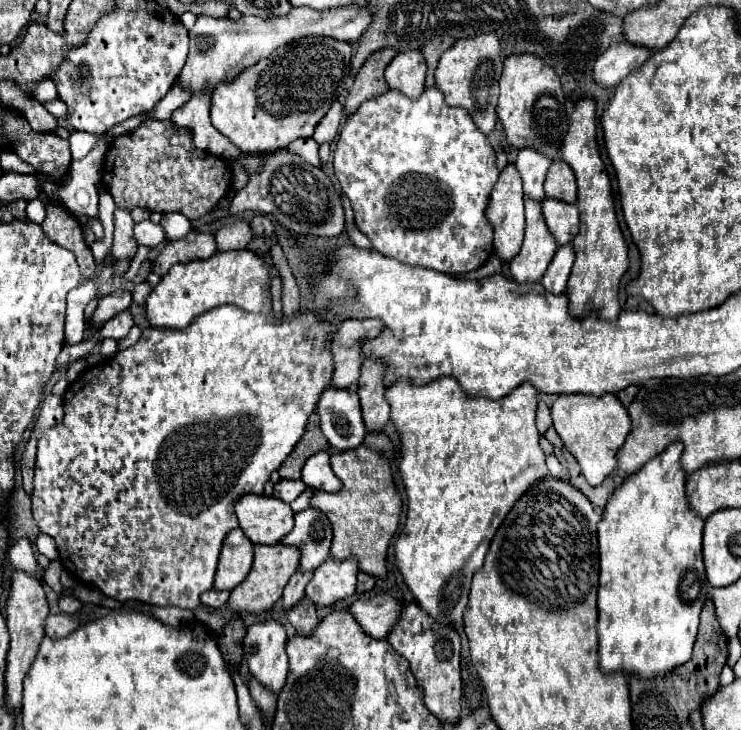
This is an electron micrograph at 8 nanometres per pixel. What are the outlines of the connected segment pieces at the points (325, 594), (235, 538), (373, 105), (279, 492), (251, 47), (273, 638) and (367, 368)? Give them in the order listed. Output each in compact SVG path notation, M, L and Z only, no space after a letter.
M330 557L314 571L314 577L306 585L306 597L322 607L334 605L336 601L354 595L356 575L356 559L346 559L338 563Z
M232 529L224 539L224 551L220 551L220 563L214 579L216 591L232 591L248 573L254 559L254 545L242 533Z
M436 87L426 89L418 101L408 101L408 97L400 95L400 91L392 91L390 89L380 99L370 99L368 103L362 103L360 111L350 115L350 119L342 127L342 133L340 133L340 139L338 139L338 147L336 147L336 153L334 153L334 161L336 161L334 173L336 173L338 181L340 181L342 193L352 203L356 225L370 239L374 251L380 251L382 255L398 259L400 263L406 263L406 265L412 265L412 267L434 269L434 271L440 271L440 273L446 273L446 275L464 275L464 273L476 271L478 267L482 267L488 261L488 247L490 247L490 255L492 255L492 227L484 219L484 209L488 205L490 191L492 191L492 187L498 181L496 153L490 147L488 137L482 135L476 129L476 125L472 123L472 117L464 109L460 109L460 107L448 107Z
M280 479L276 485L274 485L274 497L284 501L284 503L292 503L302 491L306 489L306 483L304 481L292 481L292 479Z
M294 7L288 15L278 19L240 17L238 21L230 21L228 17L214 19L208 15L198 15L196 25L190 31L190 49L178 83L182 89L190 91L190 95L212 95L216 85L234 81L244 69L270 57L278 47L296 39L324 35L346 43L358 41L364 33L364 27L368 27L368 15L368 7L364 7L364 11L316 11L310 7Z
M266 621L266 623L256 623L248 627L246 637L244 637L244 655L248 659L248 669L250 675L258 679L270 693L280 695L286 677L288 677L288 657L286 657L286 631L278 621Z
M364 361L358 379L358 397L362 407L362 419L368 433L384 429L388 423L388 403L384 399L384 367L380 363Z

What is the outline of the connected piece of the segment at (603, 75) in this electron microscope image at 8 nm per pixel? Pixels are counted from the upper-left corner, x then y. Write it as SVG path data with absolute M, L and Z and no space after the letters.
M620 41L606 49L600 59L594 63L592 79L600 87L612 89L620 81L624 81L630 73L640 69L640 65L648 59L648 51L640 51L640 47L628 47L628 43Z

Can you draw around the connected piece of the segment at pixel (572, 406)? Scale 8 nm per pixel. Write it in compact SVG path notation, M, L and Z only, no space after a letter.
M560 395L552 405L552 421L564 447L576 457L590 485L600 485L616 469L616 451L630 431L630 417L616 395Z

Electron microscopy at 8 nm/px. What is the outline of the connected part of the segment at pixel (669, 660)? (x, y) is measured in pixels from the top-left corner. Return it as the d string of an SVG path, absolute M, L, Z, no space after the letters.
M682 443L668 445L612 493L598 523L600 579L598 579L598 667L602 673L622 671L642 679L670 673L688 663L698 631L698 617L708 593L702 565L704 521L686 505L686 473L680 467Z

